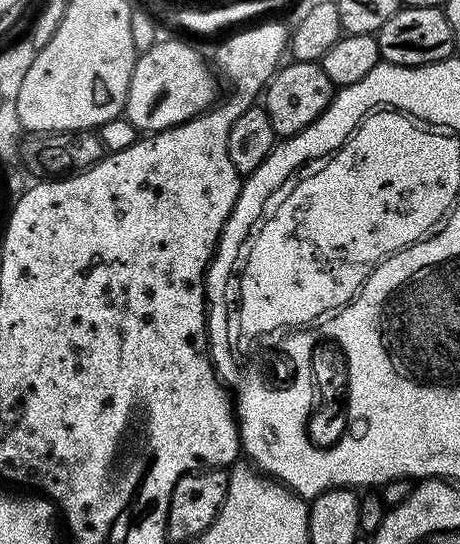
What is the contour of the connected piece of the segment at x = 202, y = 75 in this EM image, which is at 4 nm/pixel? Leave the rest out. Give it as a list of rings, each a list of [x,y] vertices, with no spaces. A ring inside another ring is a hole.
[[[156,41],[153,48],[142,51],[135,59],[125,117],[139,132],[168,130],[188,122],[215,105],[217,95],[214,77],[216,75],[208,59],[206,62],[193,47],[183,42]]]

